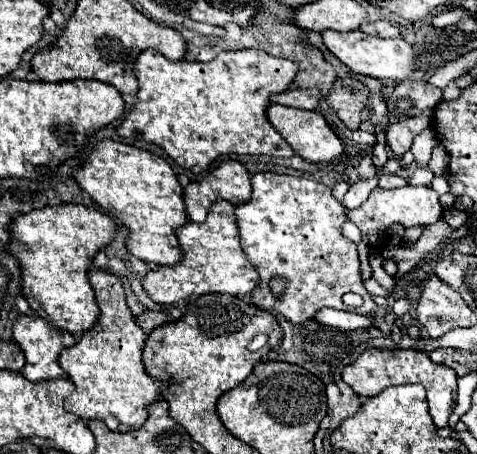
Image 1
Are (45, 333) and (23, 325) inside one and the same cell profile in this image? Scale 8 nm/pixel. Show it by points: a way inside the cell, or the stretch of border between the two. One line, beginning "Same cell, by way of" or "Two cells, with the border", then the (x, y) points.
Same cell, by way of (27, 334)

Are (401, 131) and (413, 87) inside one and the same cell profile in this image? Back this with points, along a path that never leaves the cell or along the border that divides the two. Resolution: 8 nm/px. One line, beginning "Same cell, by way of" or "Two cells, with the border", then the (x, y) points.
Two cells, with the border (389, 122), (396, 123), (400, 120), (405, 120), (406, 118), (411, 118), (412, 116), (417, 116), (418, 114), (425, 113), (426, 110), (435, 109)

